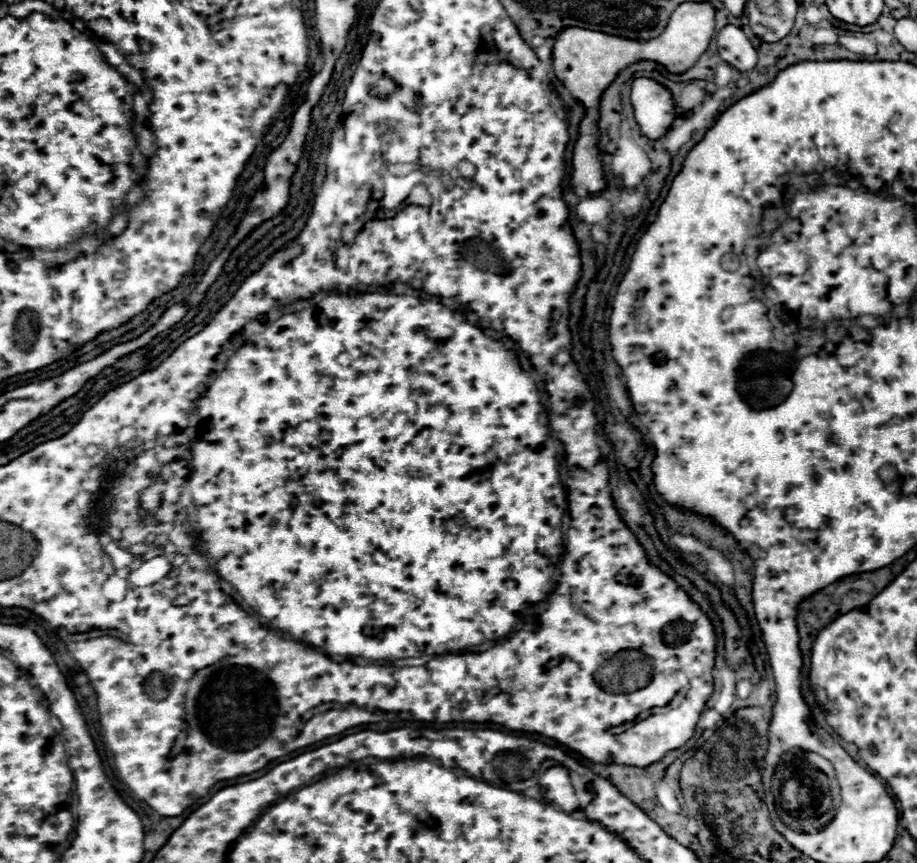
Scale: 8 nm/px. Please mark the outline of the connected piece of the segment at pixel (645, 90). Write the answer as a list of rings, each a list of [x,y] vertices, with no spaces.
[[[636,79],[632,83],[630,101],[640,131],[648,139],[660,139],[668,133],[674,121],[674,101],[670,91],[650,79]]]

